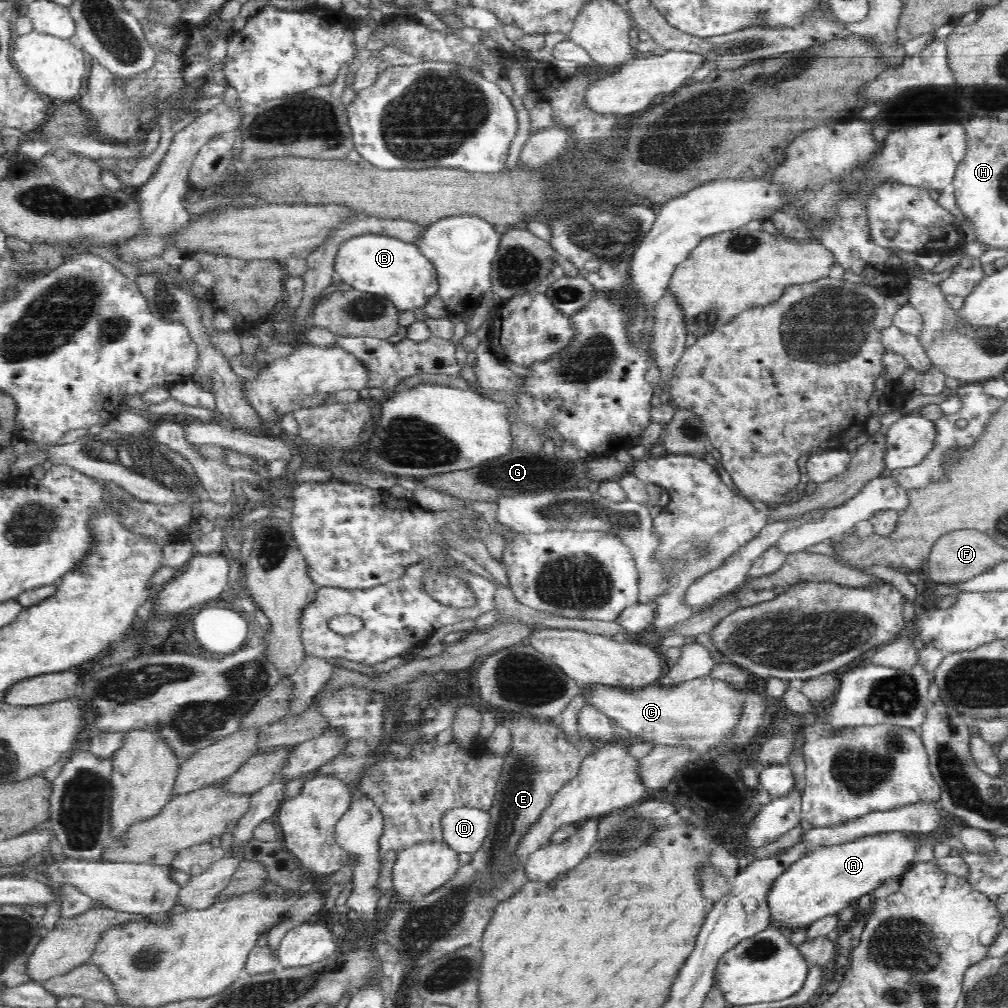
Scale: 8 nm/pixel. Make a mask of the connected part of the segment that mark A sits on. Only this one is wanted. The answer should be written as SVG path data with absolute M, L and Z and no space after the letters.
M891 832L813 849L790 864L774 882L768 894L771 927L790 933L829 915L840 914L862 896L872 894L886 880L904 875L908 864L916 858L918 848L931 840L929 835Z

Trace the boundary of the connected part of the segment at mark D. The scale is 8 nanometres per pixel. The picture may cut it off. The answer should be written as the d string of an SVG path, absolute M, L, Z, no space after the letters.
M470 806L452 808L441 818L443 842L458 853L472 855L487 837L490 822L489 811Z

